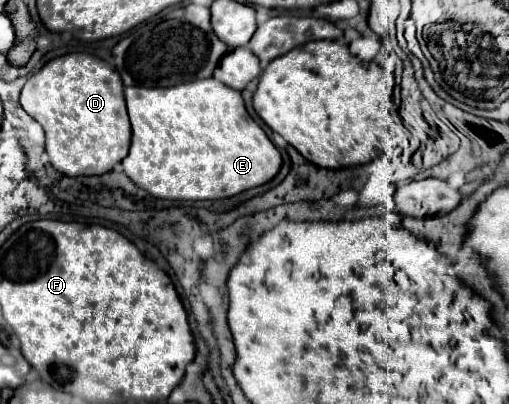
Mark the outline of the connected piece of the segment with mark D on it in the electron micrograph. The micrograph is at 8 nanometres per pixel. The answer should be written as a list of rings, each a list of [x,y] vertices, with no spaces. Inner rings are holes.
[[[71,53],[49,61],[39,73],[27,79],[21,91],[21,107],[45,129],[45,151],[51,159],[51,165],[63,175],[103,175],[111,171],[115,163],[127,157],[131,143],[131,125],[127,117],[121,77],[99,57],[87,53]]]

